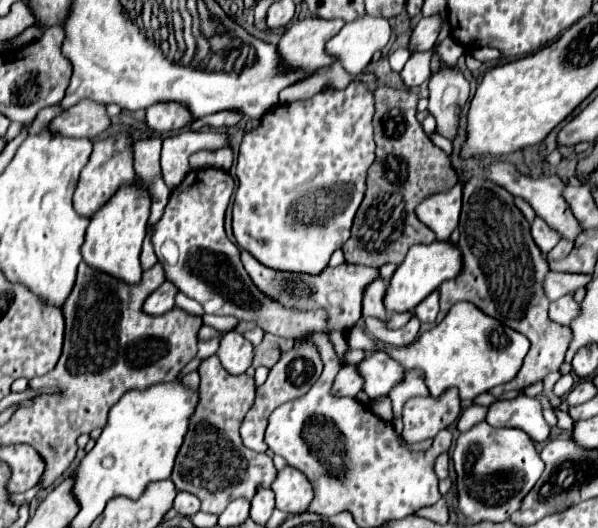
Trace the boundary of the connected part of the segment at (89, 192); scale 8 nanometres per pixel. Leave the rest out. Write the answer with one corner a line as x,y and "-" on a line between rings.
116,136
116,138
108,138
108,140
100,140
94,144
94,150
90,154
88,164
84,166
80,180
78,180
78,188
74,194
74,210
80,216
90,218
96,210
102,208
102,204
106,204
110,200
110,196
122,188
124,184
132,184
136,178
136,172
132,168
132,150
130,150
132,142
126,136

